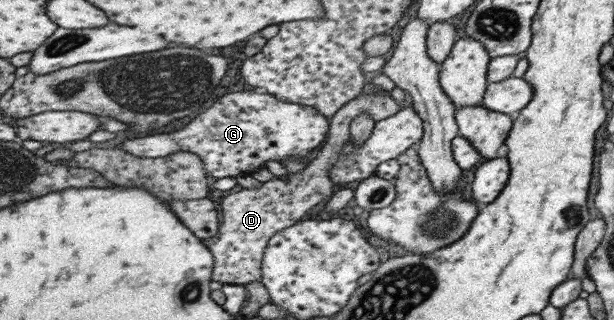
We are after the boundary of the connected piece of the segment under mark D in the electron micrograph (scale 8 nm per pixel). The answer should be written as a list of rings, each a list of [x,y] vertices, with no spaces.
[[[380,92],[362,94],[348,101],[335,115],[330,117],[330,126],[325,146],[305,170],[289,174],[288,180],[272,178],[261,187],[231,193],[221,201],[223,221],[217,233],[203,243],[211,250],[214,257],[211,280],[223,284],[247,285],[261,280],[261,267],[268,241],[276,233],[308,217],[308,212],[317,204],[332,195],[334,183],[331,181],[331,169],[339,161],[339,155],[349,143],[350,123],[362,113],[369,114],[375,121],[391,117],[402,108],[402,103],[392,97],[380,95]]]

